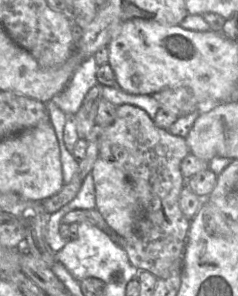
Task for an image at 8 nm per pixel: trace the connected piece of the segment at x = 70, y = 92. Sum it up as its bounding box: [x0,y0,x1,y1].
[51,56,98,115]

